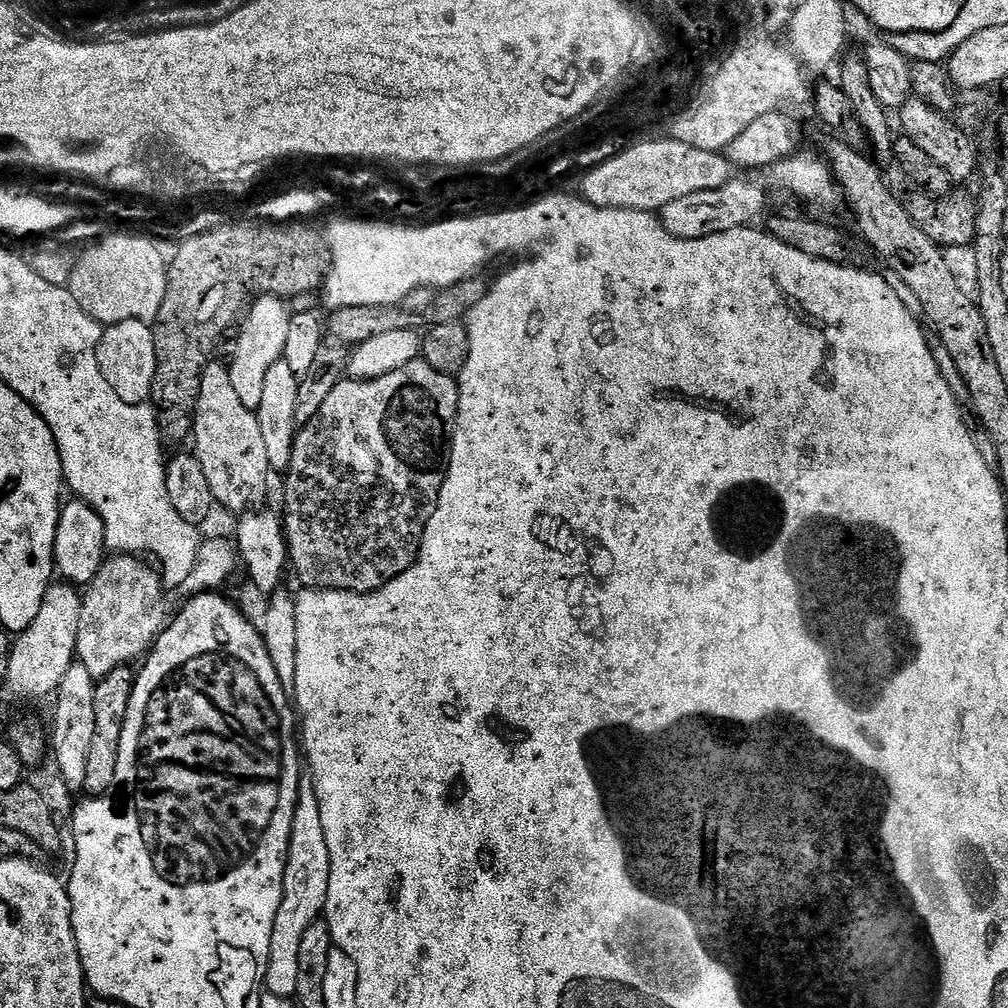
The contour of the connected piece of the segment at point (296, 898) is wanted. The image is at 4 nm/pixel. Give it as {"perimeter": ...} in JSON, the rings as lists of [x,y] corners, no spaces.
{"perimeter":[[[304,778],[300,782],[298,802],[294,810],[282,906],[278,906],[278,918],[274,918],[270,958],[264,971],[263,987],[268,994],[295,997],[298,990],[298,949],[302,943],[302,934],[306,934],[306,930],[314,921],[321,919],[329,890],[330,850],[326,846],[326,830],[322,830],[322,810],[318,806],[318,794],[311,779]]]}

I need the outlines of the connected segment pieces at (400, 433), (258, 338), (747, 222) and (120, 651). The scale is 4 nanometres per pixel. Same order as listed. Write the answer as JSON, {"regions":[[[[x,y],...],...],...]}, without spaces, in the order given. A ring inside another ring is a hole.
{"regions":[[[[421,358],[414,362],[406,362],[406,366],[398,366],[398,370],[390,370],[390,374],[382,374],[382,378],[374,378],[373,380],[354,380],[345,378],[334,386],[334,390],[330,390],[330,394],[326,394],[326,402],[322,402],[322,410],[318,410],[317,416],[308,424],[303,425],[297,431],[293,442],[292,461],[290,462],[286,478],[288,481],[284,484],[284,512],[282,523],[284,526],[284,534],[288,542],[288,555],[290,557],[291,571],[296,571],[296,576],[301,580],[304,588],[329,588],[330,590],[342,590],[343,592],[376,592],[382,586],[386,586],[394,578],[398,578],[398,574],[402,574],[408,567],[416,561],[416,556],[420,553],[420,543],[424,537],[426,530],[426,522],[430,522],[430,514],[434,514],[434,510],[438,506],[438,498],[440,491],[444,485],[444,475],[448,473],[448,454],[452,447],[452,429],[456,427],[456,415],[458,414],[458,402],[460,401],[460,385],[451,375],[440,373],[433,366]]],[[[270,295],[259,297],[250,307],[248,318],[240,330],[234,360],[228,364],[231,381],[238,398],[247,409],[257,411],[263,395],[266,374],[276,361],[283,359],[285,346],[288,342],[291,309],[285,301]]],[[[752,174],[740,175],[714,190],[698,190],[698,194],[686,194],[686,198],[678,198],[678,202],[670,202],[661,208],[658,215],[666,230],[670,230],[670,234],[676,238],[710,238],[710,234],[726,234],[726,230],[755,225],[756,219],[765,215],[768,184],[764,180],[755,180]]],[[[136,554],[109,555],[87,585],[88,593],[83,593],[75,659],[94,678],[131,665],[131,660],[139,661],[166,627],[166,589],[161,573],[140,560],[143,559]]]]}

